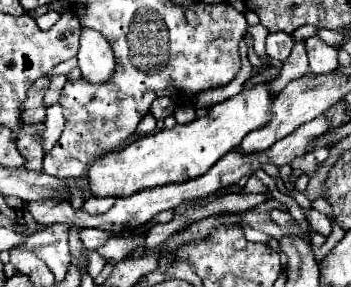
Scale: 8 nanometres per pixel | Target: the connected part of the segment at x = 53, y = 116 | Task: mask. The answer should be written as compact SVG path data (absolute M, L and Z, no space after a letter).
M55 104L55 106L49 106L47 108L47 120L45 120L45 130L41 132L41 144L43 144L43 150L49 152L55 142L59 140L61 132L63 132L63 126L65 126L65 118L63 118L63 112L61 112L61 106Z

